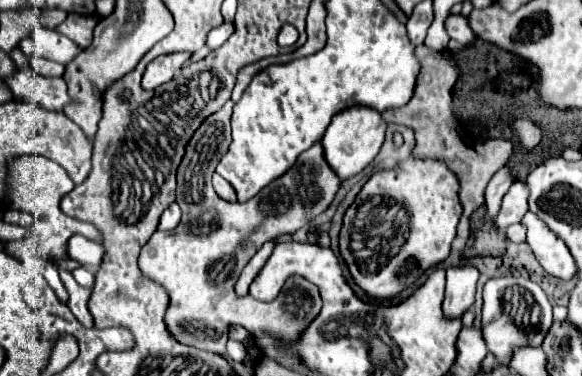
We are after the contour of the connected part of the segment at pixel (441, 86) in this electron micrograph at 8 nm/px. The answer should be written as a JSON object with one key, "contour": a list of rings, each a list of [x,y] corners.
{"contour":[[[425,45],[417,47],[417,57],[421,59],[421,75],[417,81],[417,89],[413,99],[405,107],[389,109],[383,113],[383,119],[387,123],[401,123],[415,131],[417,147],[413,149],[415,157],[433,157],[447,161],[449,169],[459,177],[461,183],[461,205],[463,215],[457,227],[457,237],[453,241],[453,251],[463,251],[471,229],[469,229],[469,217],[475,209],[483,205],[483,195],[489,179],[509,161],[513,153],[513,143],[509,139],[489,139],[485,143],[477,143],[475,139],[469,139],[469,135],[463,131],[459,121],[453,117],[451,111],[451,89],[457,83],[457,67],[447,57],[445,51],[433,51]]]}

